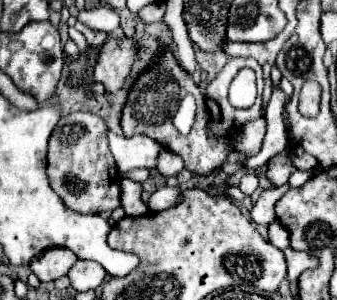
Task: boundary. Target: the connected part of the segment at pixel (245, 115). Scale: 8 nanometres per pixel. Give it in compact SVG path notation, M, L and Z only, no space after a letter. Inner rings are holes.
M232 58L222 72L208 84L206 106L212 116L210 132L214 136L232 136L236 134L240 124L246 124L254 118L262 116L262 68L254 58ZM242 68L252 68L258 80L258 98L250 108L234 108L228 102L228 86Z

